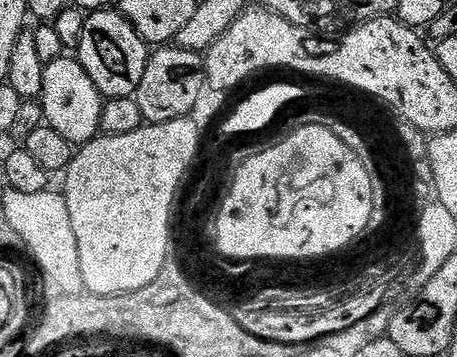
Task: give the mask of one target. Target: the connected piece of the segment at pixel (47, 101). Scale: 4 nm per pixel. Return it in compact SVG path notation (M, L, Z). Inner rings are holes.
M62 57L44 64L43 87L39 98L45 111L45 123L55 133L67 137L74 145L90 143L98 138L101 129L101 105L103 96L95 89L95 81L87 77L87 69L75 57Z

